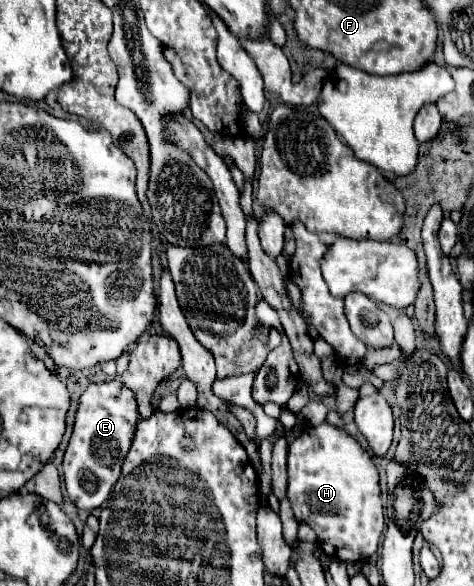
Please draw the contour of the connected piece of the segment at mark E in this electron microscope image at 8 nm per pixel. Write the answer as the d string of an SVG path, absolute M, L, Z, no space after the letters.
M121 382L89 384L81 394L73 434L63 456L63 480L69 500L79 510L95 510L107 498L117 482L125 452L131 446L135 426L139 422L137 400L133 392Z

